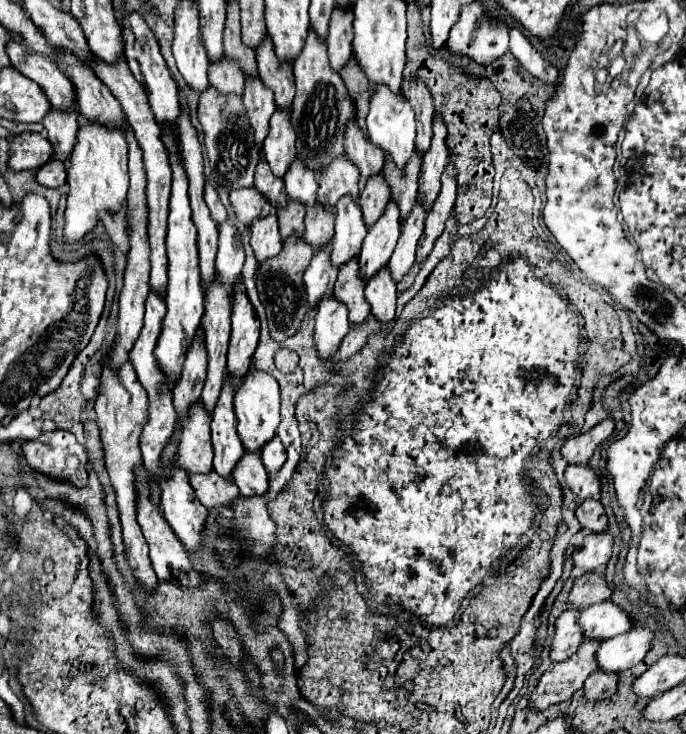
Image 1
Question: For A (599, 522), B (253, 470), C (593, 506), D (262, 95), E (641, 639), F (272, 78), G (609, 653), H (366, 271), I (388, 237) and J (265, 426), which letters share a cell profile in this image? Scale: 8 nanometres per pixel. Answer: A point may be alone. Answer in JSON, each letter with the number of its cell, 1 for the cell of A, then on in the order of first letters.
{"A":1,"B":2,"C":1,"D":3,"E":4,"F":5,"G":4,"H":6,"I":6,"J":7}

